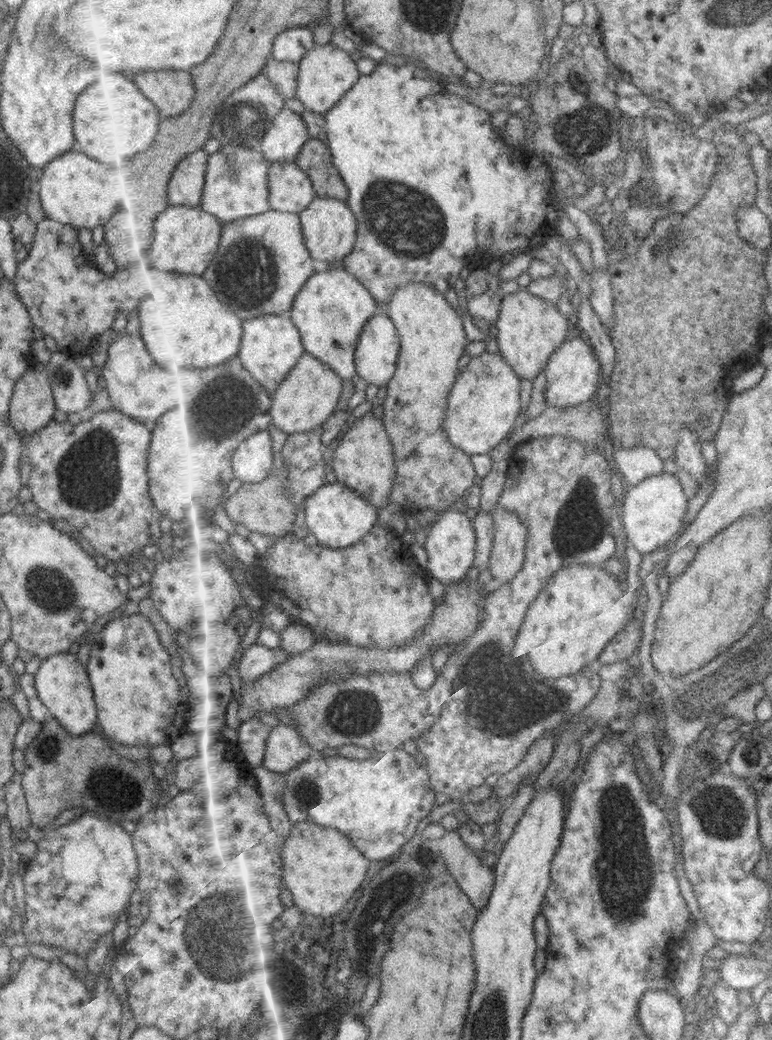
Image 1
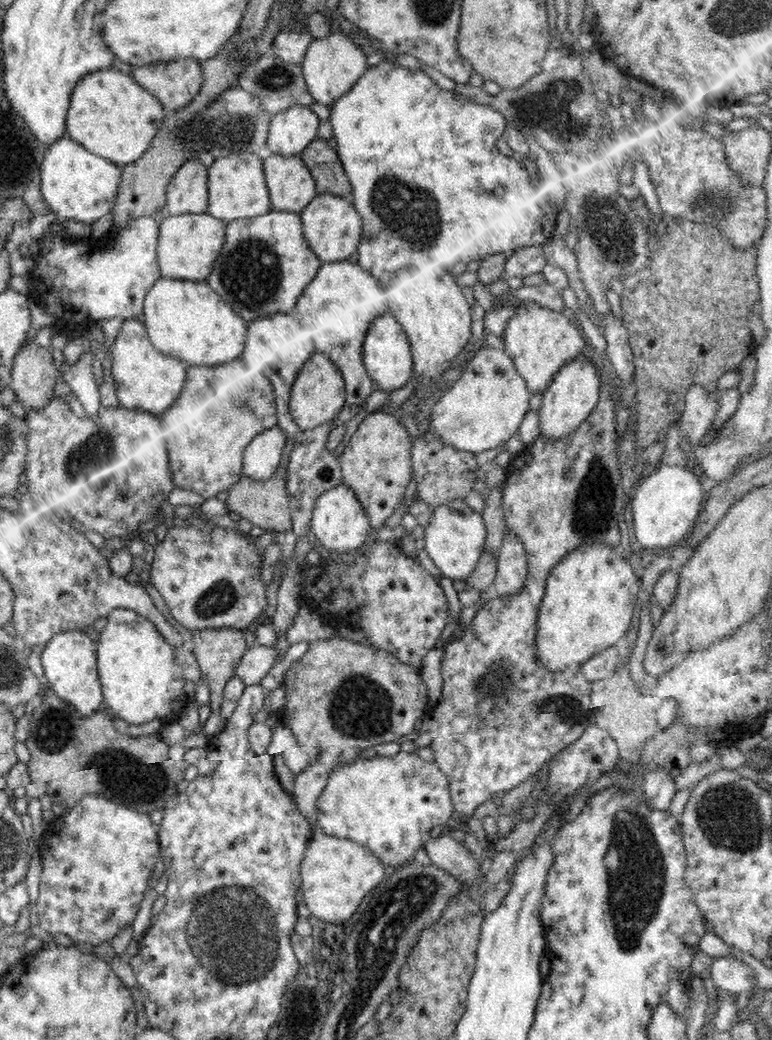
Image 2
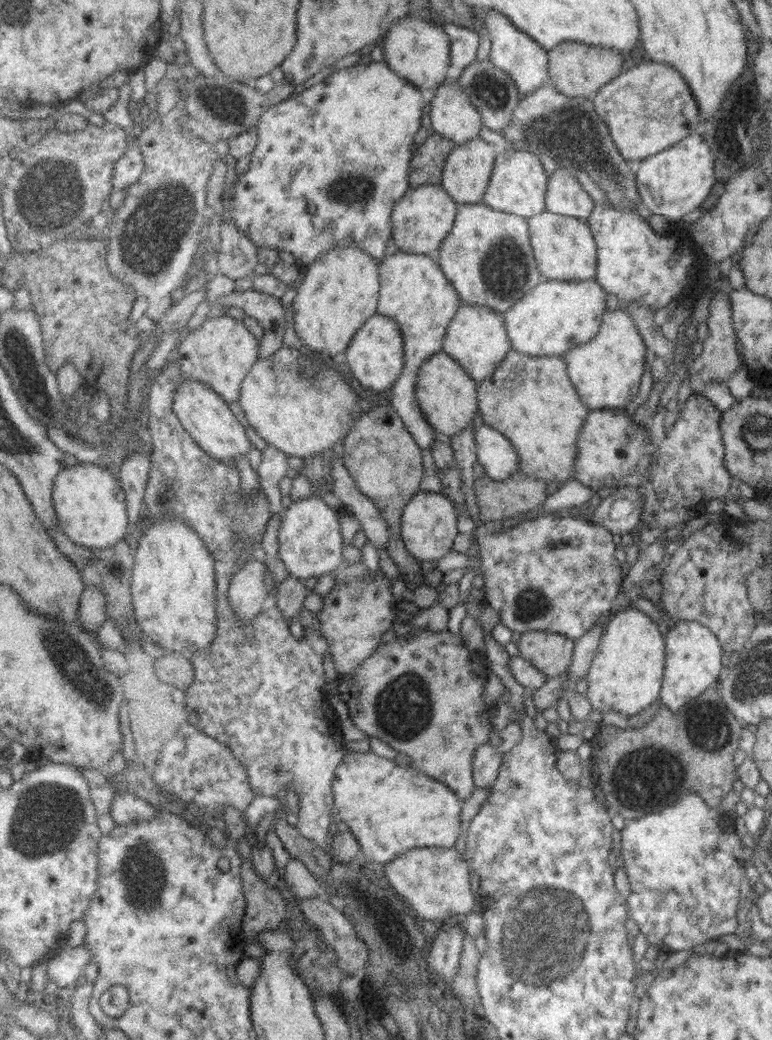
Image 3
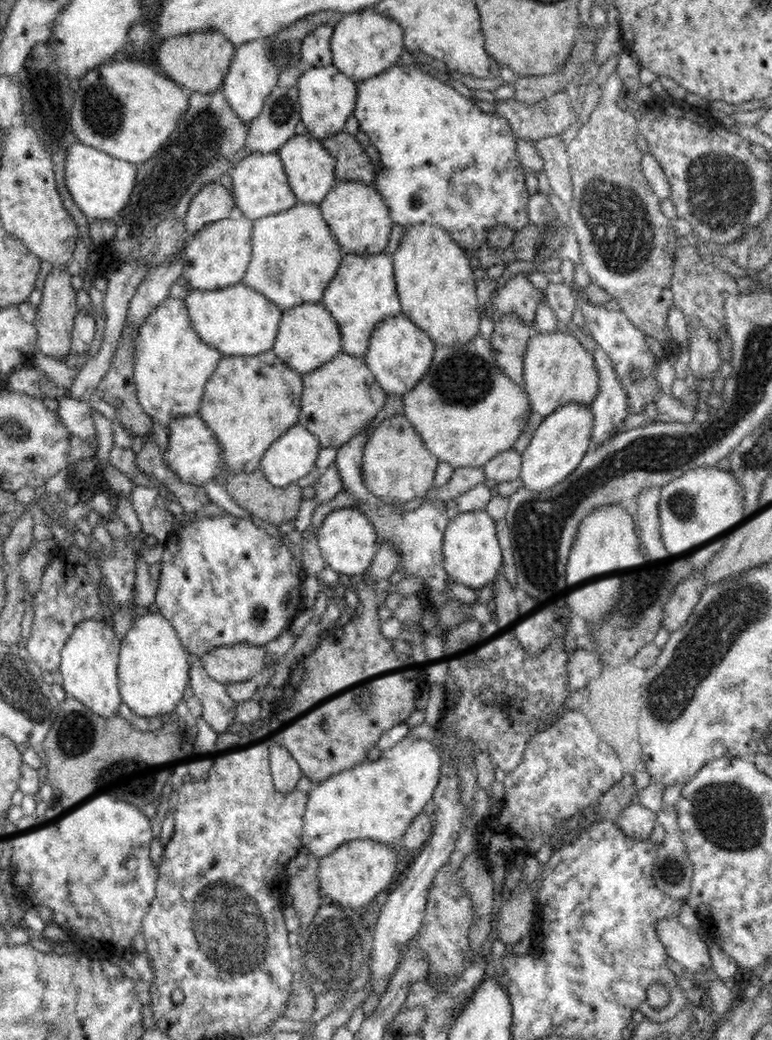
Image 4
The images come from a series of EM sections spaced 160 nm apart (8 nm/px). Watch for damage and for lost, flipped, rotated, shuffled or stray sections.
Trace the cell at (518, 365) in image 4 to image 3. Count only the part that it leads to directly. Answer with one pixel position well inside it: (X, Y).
(267, 310)

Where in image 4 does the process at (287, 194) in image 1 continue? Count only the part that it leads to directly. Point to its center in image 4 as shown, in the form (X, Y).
(310, 170)

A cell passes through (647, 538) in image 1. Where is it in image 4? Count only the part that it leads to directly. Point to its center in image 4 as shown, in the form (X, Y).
(699, 512)

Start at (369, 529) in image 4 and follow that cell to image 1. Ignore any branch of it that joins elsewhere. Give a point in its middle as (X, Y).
(338, 517)

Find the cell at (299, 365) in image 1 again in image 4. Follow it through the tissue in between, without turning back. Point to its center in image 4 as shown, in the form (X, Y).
(339, 398)

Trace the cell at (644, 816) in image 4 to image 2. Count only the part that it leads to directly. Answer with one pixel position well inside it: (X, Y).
(660, 788)

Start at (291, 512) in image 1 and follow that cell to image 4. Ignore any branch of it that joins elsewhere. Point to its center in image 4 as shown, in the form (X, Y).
(252, 491)

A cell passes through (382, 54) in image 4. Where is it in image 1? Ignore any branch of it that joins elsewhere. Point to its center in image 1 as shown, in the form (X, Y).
(326, 74)

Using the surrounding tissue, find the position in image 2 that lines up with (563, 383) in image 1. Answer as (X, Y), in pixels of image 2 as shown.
(568, 381)

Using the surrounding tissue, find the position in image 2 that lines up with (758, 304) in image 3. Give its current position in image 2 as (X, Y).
(2, 307)

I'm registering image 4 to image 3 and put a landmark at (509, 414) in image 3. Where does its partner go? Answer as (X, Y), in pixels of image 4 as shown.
(264, 419)

